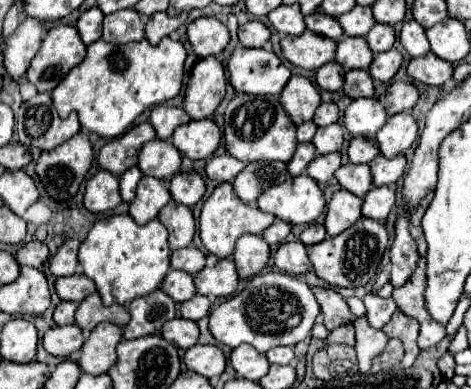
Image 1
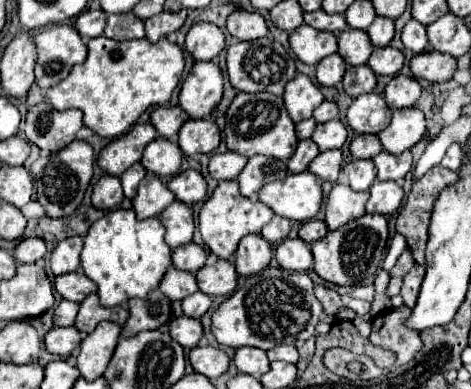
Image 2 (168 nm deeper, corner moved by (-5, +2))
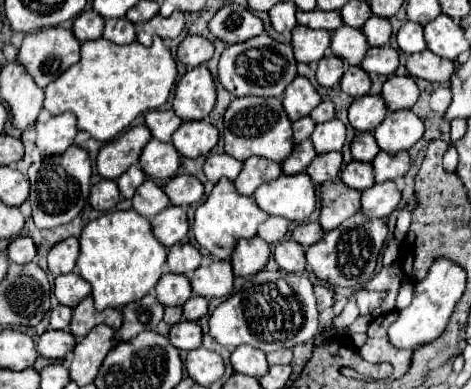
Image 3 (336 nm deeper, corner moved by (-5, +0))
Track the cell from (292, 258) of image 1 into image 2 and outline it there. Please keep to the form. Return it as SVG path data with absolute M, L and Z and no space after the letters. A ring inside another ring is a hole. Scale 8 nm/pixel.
M286 238L276 248L276 260L286 270L308 270L312 268L312 252L300 238Z

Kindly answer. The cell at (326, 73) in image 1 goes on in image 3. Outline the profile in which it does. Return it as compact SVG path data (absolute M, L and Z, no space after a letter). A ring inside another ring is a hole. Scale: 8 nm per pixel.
M326 54L324 58L318 60L318 68L316 68L316 80L330 88L330 86L336 86L340 82L344 74L344 62L338 58L338 56L332 56L332 54Z

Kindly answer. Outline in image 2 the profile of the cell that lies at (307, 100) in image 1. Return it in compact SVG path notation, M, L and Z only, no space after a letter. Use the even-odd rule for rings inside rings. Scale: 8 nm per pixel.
M298 74L294 80L290 80L290 84L286 84L284 104L286 104L290 118L296 124L300 120L310 118L314 108L318 104L322 104L322 100L324 100L324 96L322 96L320 88L314 86L314 82L304 74Z

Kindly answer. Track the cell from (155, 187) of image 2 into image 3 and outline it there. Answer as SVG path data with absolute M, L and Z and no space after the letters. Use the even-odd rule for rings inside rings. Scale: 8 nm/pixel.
M146 180L144 184L138 186L134 198L132 198L132 204L134 204L134 210L146 218L154 218L158 212L162 212L170 200L166 198L164 190L154 184L152 180Z

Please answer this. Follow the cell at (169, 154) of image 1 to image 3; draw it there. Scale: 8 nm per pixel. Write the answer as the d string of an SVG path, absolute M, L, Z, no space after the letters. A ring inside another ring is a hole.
M154 138L144 146L140 156L140 168L150 178L168 180L176 176L178 164L180 164L180 154L174 150L174 146L158 142Z

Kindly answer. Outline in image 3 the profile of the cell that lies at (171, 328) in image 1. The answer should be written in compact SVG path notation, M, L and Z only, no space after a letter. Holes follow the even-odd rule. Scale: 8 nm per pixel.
M180 320L170 328L170 342L178 350L194 350L202 344L202 330L196 322Z

